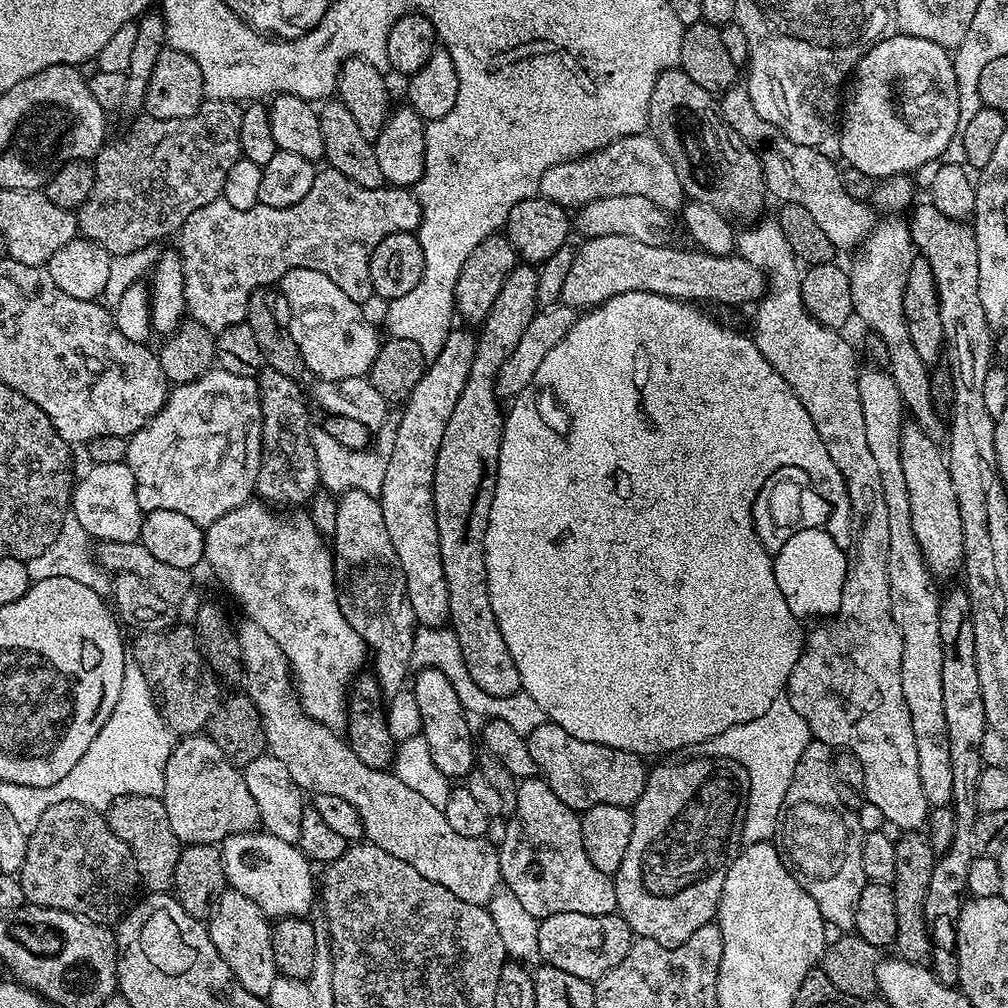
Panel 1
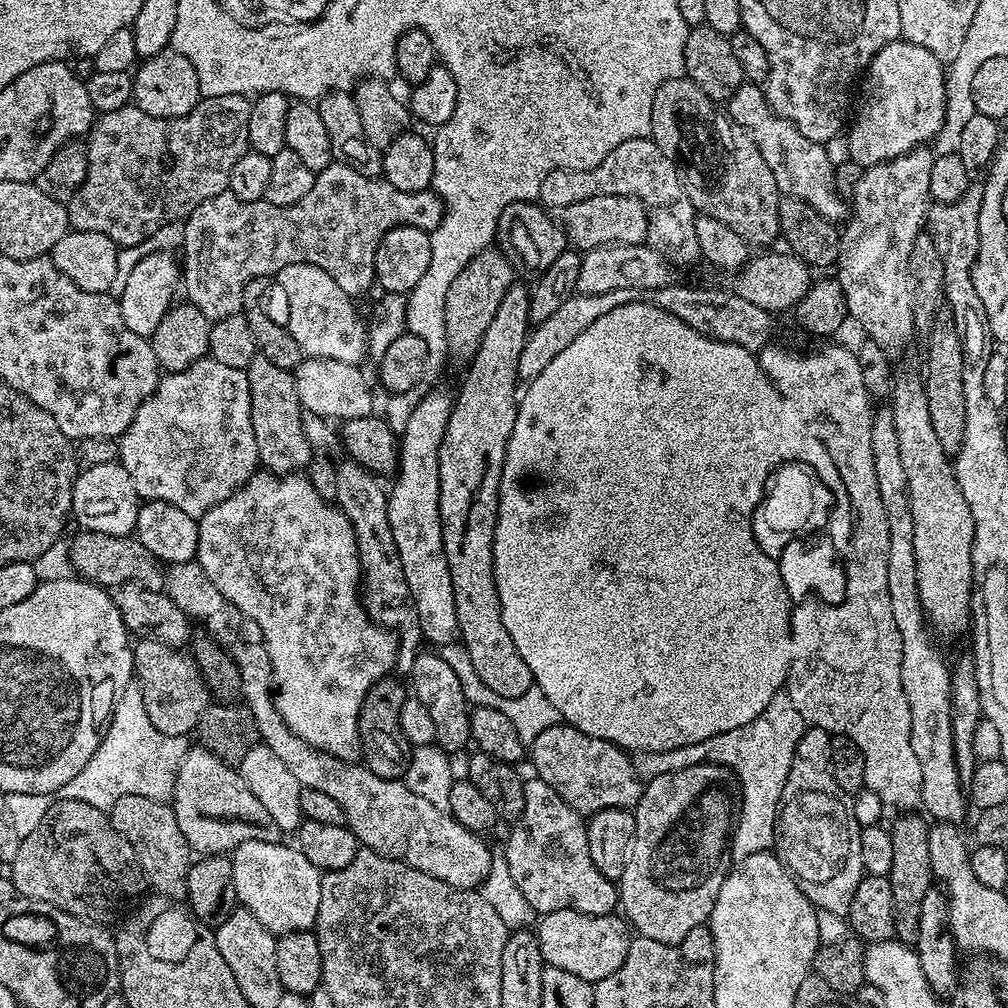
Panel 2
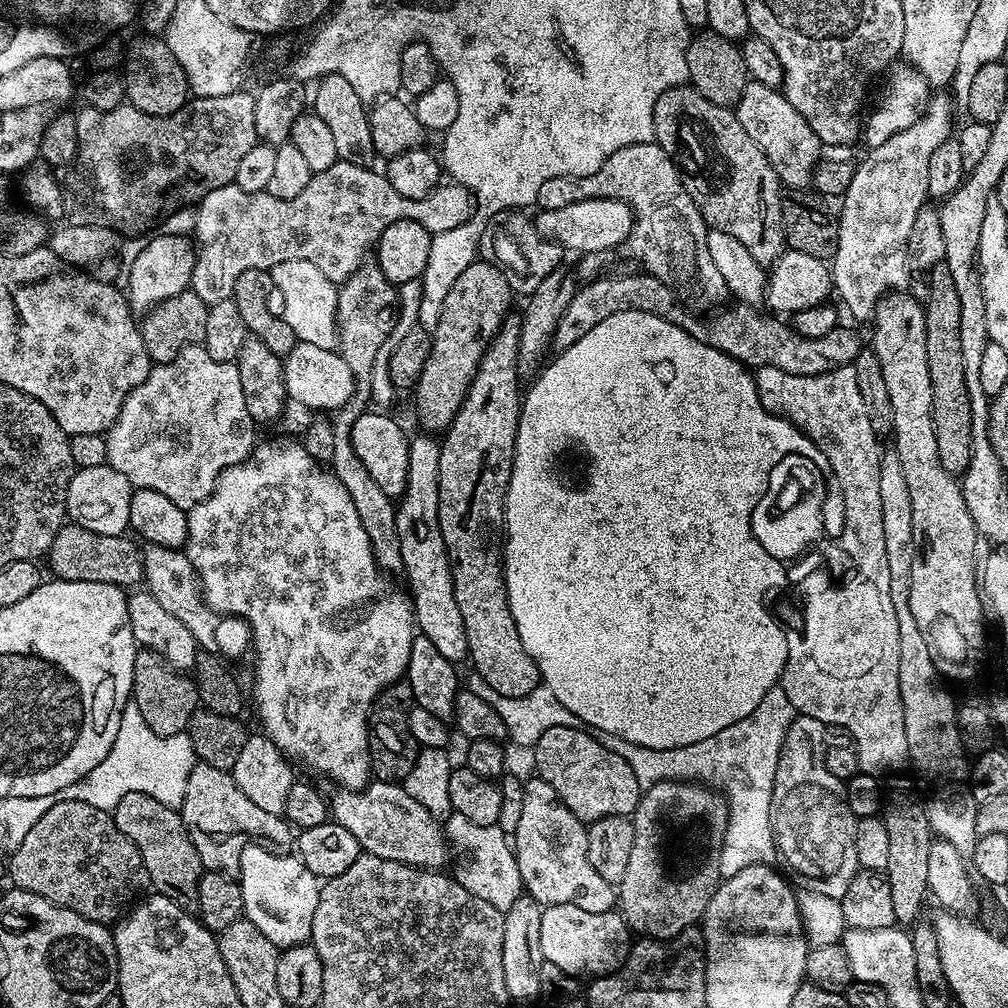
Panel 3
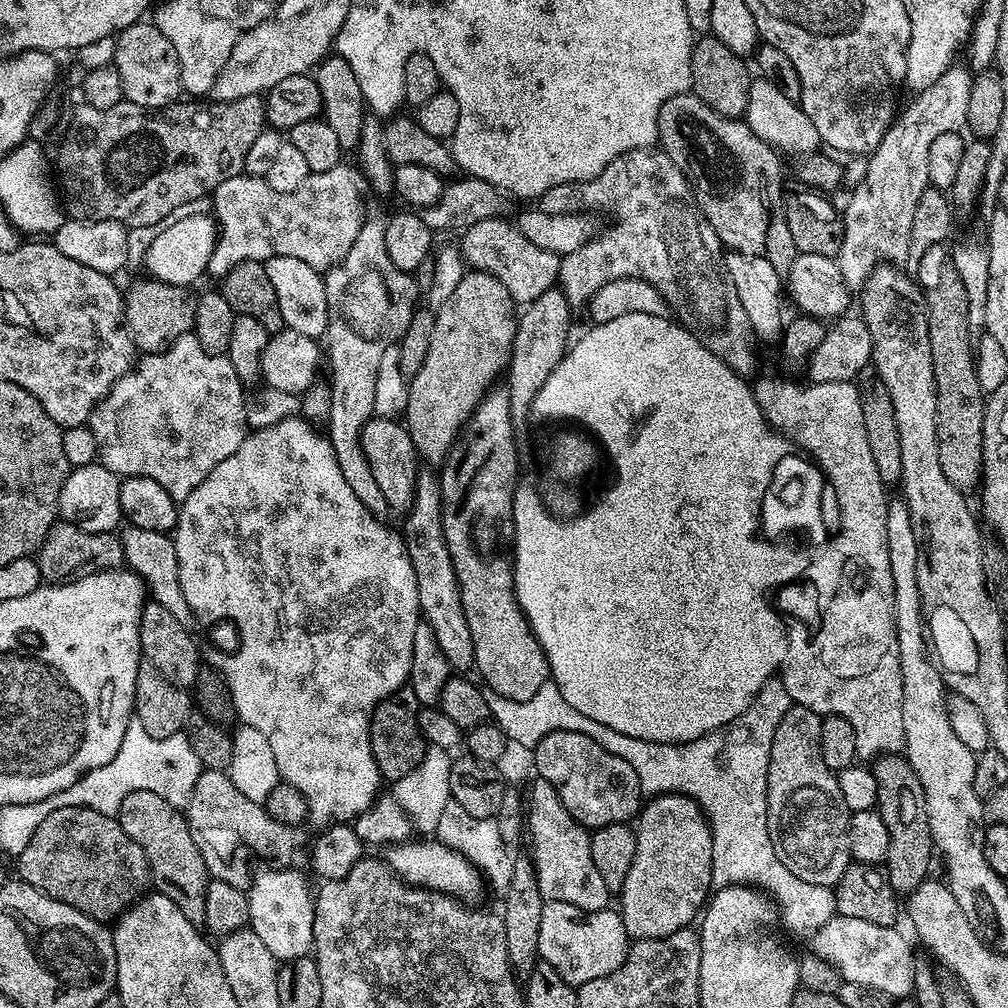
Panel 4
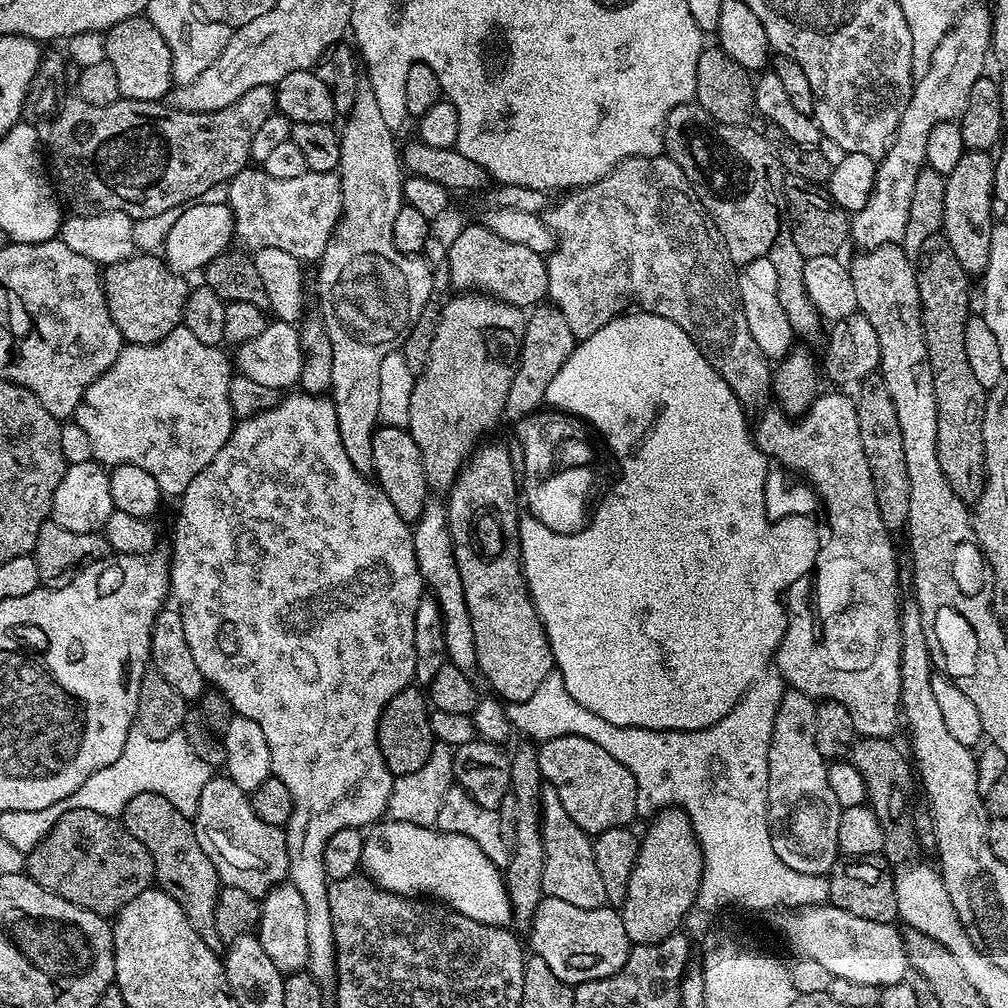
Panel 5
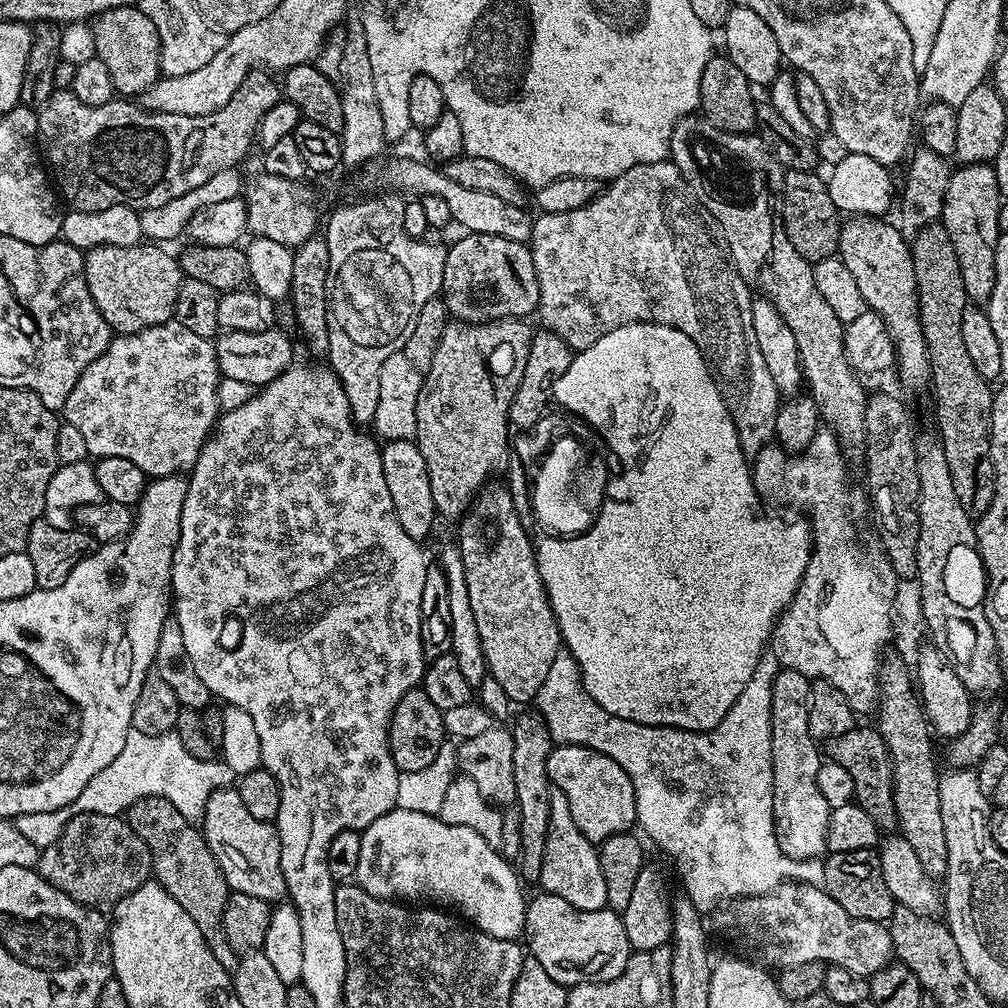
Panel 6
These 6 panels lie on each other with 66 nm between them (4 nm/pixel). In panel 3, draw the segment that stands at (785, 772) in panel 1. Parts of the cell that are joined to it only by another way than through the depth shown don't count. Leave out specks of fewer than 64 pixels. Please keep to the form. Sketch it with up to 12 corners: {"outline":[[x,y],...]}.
{"outline":[[771,688],[714,738],[650,750],[599,733],[642,786],[728,801],[721,877],[777,859],[772,795],[798,713]]}

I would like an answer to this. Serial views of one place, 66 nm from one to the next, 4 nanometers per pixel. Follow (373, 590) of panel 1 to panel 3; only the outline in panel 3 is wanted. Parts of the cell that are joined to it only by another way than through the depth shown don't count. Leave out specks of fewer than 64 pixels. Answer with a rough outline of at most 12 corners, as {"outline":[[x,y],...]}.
{"outline":[[375,262],[339,285],[340,357],[356,380],[331,417],[330,470],[385,573],[403,569],[396,504],[354,454],[397,289]]}

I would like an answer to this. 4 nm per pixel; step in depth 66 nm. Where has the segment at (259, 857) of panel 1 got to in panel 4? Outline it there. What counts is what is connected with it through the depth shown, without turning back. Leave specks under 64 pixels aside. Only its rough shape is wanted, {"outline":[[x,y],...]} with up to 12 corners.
{"outline":[[265,867],[248,923],[277,962],[313,951],[313,889],[295,867]]}

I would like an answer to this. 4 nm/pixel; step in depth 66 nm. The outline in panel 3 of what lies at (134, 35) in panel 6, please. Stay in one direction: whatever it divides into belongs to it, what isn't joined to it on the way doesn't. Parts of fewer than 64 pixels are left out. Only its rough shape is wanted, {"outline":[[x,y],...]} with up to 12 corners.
{"outline":[[164,38],[126,48],[127,103],[169,116],[188,79]]}

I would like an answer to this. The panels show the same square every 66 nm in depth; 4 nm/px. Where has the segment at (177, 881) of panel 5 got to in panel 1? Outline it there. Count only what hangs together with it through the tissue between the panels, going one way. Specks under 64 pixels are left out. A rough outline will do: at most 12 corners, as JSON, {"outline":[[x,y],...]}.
{"outline":[[130,794],[106,809],[134,854],[141,885],[173,891],[180,839],[160,796]]}

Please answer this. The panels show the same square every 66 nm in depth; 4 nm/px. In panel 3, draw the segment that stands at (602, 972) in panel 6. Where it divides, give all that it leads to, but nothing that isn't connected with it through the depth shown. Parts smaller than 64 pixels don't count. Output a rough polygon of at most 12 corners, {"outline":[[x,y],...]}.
{"outline":[[573,904],[542,914],[542,954],[577,978],[628,958],[619,911]]}

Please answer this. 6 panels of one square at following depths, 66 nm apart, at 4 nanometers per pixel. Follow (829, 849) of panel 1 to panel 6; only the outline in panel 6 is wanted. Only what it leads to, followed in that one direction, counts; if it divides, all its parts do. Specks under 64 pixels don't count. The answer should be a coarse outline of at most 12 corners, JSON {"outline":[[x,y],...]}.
{"outline":[[810,681],[772,683],[772,817],[780,849],[815,860],[832,809],[808,735]]}

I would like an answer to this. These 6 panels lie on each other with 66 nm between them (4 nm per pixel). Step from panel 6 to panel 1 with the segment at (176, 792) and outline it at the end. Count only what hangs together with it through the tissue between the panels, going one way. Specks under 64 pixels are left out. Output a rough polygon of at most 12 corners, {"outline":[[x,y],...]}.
{"outline":[[131,658],[118,702],[54,782],[106,810],[160,796],[177,733]]}

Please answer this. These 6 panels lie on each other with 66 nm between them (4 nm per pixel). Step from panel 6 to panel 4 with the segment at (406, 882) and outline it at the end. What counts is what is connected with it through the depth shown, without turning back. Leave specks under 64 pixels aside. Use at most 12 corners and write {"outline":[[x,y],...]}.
{"outline":[[435,838],[387,849],[386,863],[417,888],[476,902],[486,881]]}

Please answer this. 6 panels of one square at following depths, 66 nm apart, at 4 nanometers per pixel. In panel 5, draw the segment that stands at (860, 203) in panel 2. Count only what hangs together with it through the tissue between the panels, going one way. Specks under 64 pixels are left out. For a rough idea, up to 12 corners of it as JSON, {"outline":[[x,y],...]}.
{"outline":[[973,2],[938,42],[874,190],[857,249],[900,244],[934,126],[959,121],[985,75],[992,14]]}

